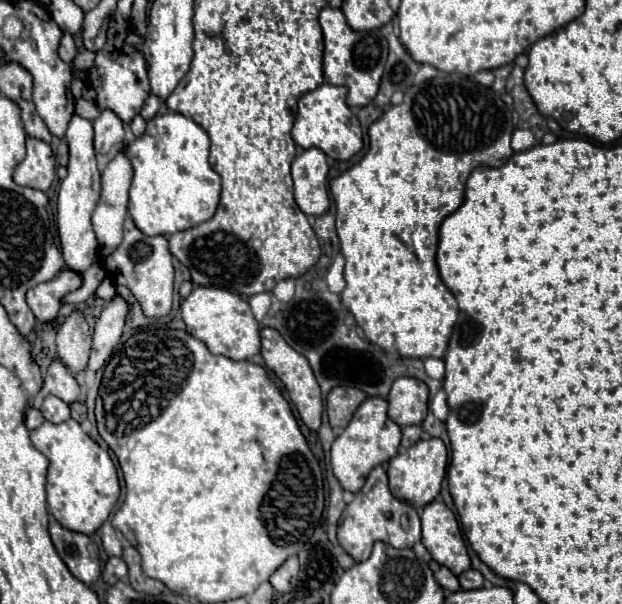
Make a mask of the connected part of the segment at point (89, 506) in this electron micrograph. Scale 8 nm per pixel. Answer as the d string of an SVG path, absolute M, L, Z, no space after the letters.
M69 419L67 423L53 425L45 421L39 429L31 431L31 441L33 445L49 459L49 471L47 471L47 511L69 531L83 533L83 535L93 535L99 531L99 527L105 523L109 517L111 509L115 507L119 499L119 479L115 465L105 449L101 449L83 429L75 419Z

